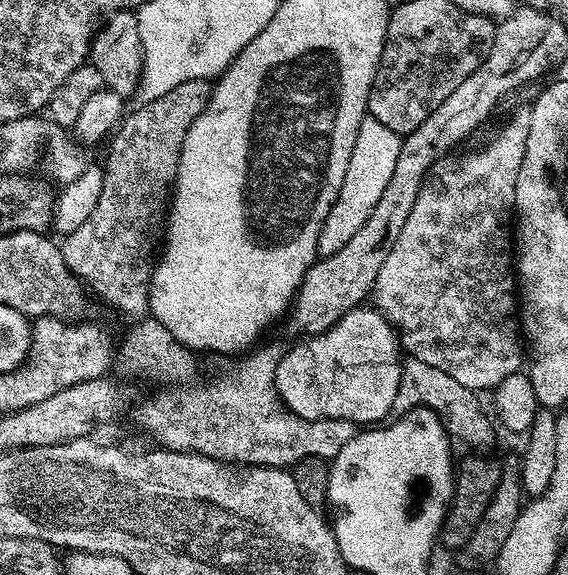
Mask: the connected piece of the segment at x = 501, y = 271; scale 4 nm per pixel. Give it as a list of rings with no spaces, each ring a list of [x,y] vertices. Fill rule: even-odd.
[[[530,109],[519,110],[503,126],[503,131],[492,142],[484,144],[480,150],[467,154],[452,170],[436,169],[424,182],[417,196],[417,204],[413,204],[413,212],[409,212],[409,220],[405,220],[405,228],[401,228],[401,236],[397,236],[397,244],[389,252],[385,264],[381,264],[381,272],[377,272],[377,280],[373,291],[373,306],[391,322],[401,335],[401,346],[410,357],[421,360],[433,368],[441,368],[441,372],[453,376],[453,380],[465,384],[465,388],[476,392],[484,392],[497,388],[511,374],[520,373],[525,362],[525,342],[521,337],[521,322],[517,317],[517,274],[513,269],[513,207],[515,189],[517,188],[517,172],[521,172],[521,160],[525,160],[525,140],[529,140]]]

